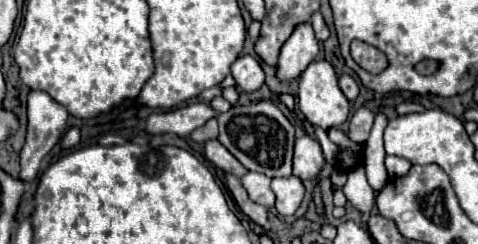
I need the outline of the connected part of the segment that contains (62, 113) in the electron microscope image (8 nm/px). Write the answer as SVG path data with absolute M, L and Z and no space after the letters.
M31 91L27 97L27 139L21 151L19 179L29 183L37 177L41 159L59 141L67 125L67 109L51 99L45 91Z

